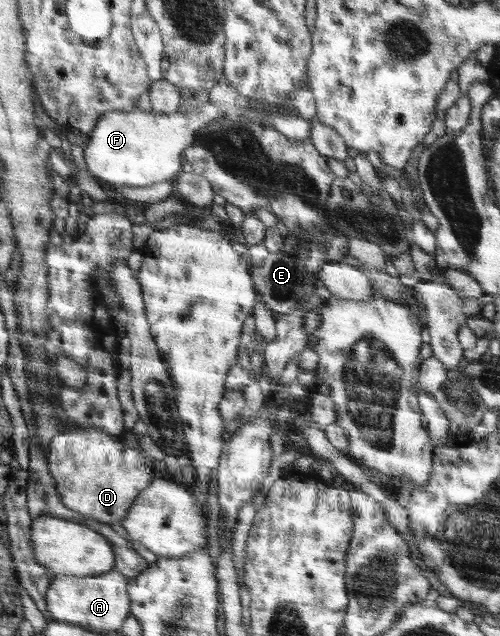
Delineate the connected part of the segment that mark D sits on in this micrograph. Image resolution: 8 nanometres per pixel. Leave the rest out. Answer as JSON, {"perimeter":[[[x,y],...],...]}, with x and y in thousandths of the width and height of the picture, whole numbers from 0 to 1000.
{"perimeter":[[[148,673],[146,678],[128,678],[100,695],[100,712],[92,719],[96,742],[108,753],[122,791],[148,805],[180,813],[186,822],[224,825],[242,821],[278,777],[308,756],[308,726],[300,726],[268,703],[258,703],[244,690],[224,689],[204,676]]]}

